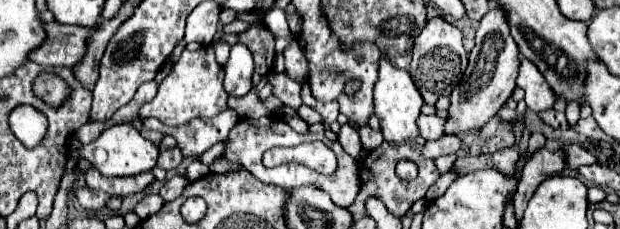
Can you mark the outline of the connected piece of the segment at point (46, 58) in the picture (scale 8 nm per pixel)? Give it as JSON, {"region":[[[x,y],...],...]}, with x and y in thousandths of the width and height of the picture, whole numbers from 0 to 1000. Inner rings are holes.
{"region":[[[68,92],[68,118],[74,135],[74,170],[48,231],[48,266],[65,275],[68,293],[116,293],[113,258],[132,258],[139,223],[139,153],[145,135],[74,92]]]}

